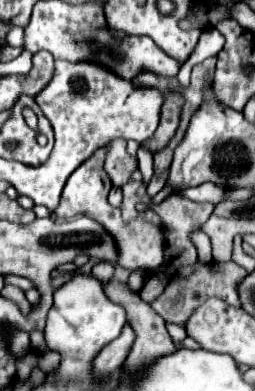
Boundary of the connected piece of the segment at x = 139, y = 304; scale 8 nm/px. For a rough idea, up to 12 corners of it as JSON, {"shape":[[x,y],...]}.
{"shape":[[104,283],[136,331],[130,373],[174,353],[164,319],[128,283]]}

